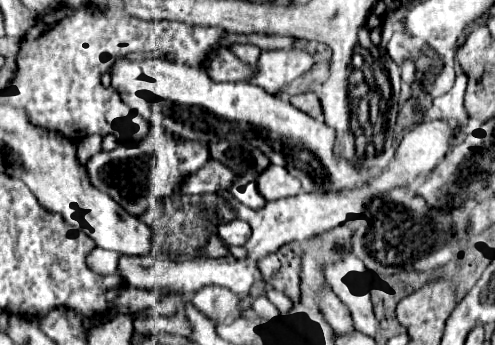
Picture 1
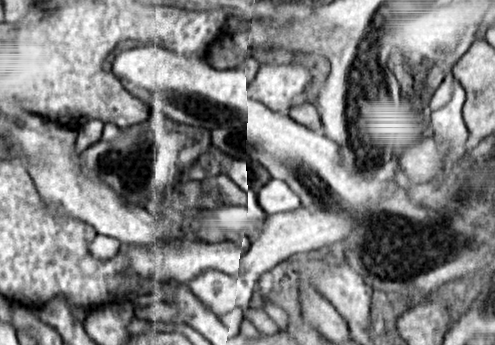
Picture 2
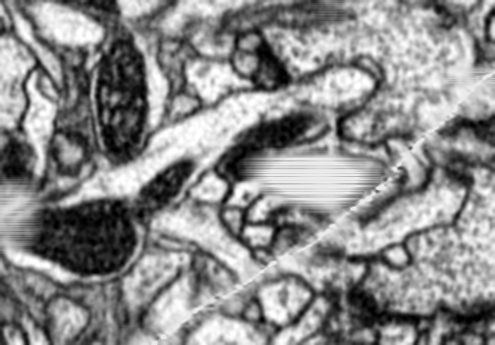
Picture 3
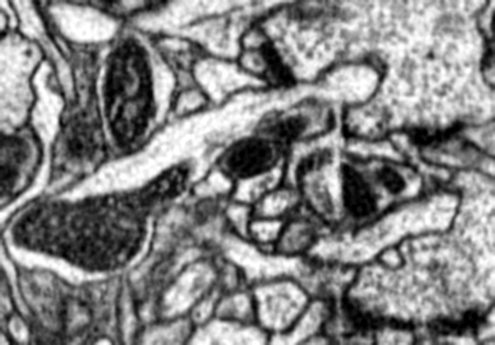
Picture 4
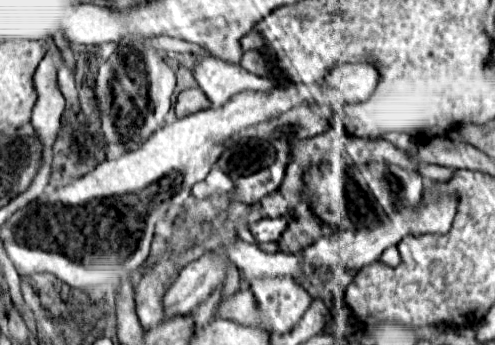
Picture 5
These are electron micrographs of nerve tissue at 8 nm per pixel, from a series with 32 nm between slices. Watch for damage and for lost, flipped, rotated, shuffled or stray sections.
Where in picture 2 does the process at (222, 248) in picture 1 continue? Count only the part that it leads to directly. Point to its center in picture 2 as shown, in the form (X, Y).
(212, 234)

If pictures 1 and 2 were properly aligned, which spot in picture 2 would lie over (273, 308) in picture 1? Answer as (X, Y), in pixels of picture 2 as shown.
(272, 321)

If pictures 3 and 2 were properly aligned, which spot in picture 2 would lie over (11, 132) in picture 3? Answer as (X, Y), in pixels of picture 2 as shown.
(476, 141)

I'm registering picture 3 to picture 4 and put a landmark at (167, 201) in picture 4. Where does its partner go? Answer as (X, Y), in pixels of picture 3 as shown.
(161, 205)

